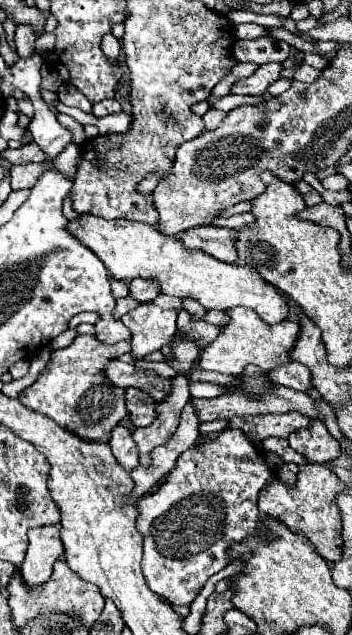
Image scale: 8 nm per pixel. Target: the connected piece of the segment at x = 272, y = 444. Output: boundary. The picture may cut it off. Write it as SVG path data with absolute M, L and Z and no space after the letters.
M267 438L267 440L263 440L263 448L265 448L267 452L277 454L283 462L293 462L293 464L297 464L297 466L309 464L309 462L305 462L299 454L295 454L295 452L289 448L287 440L281 440L281 438Z

